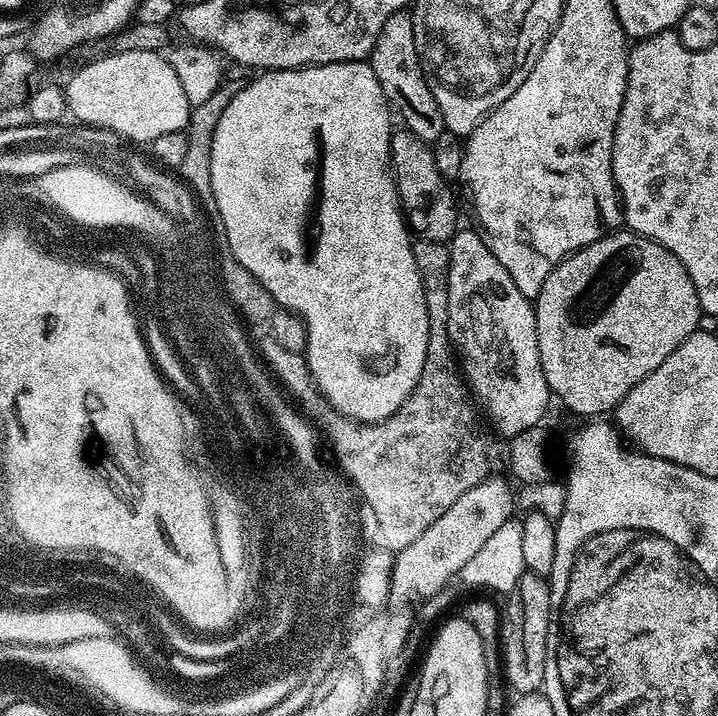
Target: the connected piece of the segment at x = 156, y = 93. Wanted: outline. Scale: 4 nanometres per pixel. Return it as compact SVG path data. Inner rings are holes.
M130 50L128 53L112 52L85 68L80 68L72 76L72 81L66 84L69 113L81 125L92 125L95 128L105 128L123 136L128 142L145 140L151 142L159 135L171 131L185 131L188 127L190 105L178 74L168 64L167 59L159 51Z

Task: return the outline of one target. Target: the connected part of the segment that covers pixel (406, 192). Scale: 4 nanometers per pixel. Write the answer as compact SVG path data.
M396 130L392 133L391 154L400 206L409 229L421 240L451 241L452 235L458 231L456 200L448 189L451 188L449 181L438 174L438 166L434 166L431 147L412 132Z

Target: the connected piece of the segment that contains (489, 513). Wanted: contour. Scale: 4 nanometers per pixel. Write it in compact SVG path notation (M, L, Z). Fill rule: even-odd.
M489 474L485 480L478 482L474 490L466 490L438 522L430 522L410 546L406 546L403 555L392 562L392 581L389 582L388 604L392 606L408 606L415 596L425 598L436 591L451 585L457 579L457 574L482 545L506 521L513 519L514 488L507 484L502 477Z

